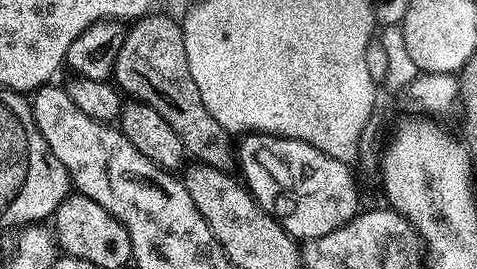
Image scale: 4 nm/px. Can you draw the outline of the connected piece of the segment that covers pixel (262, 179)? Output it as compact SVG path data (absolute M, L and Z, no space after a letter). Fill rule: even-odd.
M251 133L240 141L239 173L241 169L244 184L290 237L306 242L319 235L331 235L331 231L357 216L357 185L350 166L331 159L331 155L323 155L323 151L299 139Z

